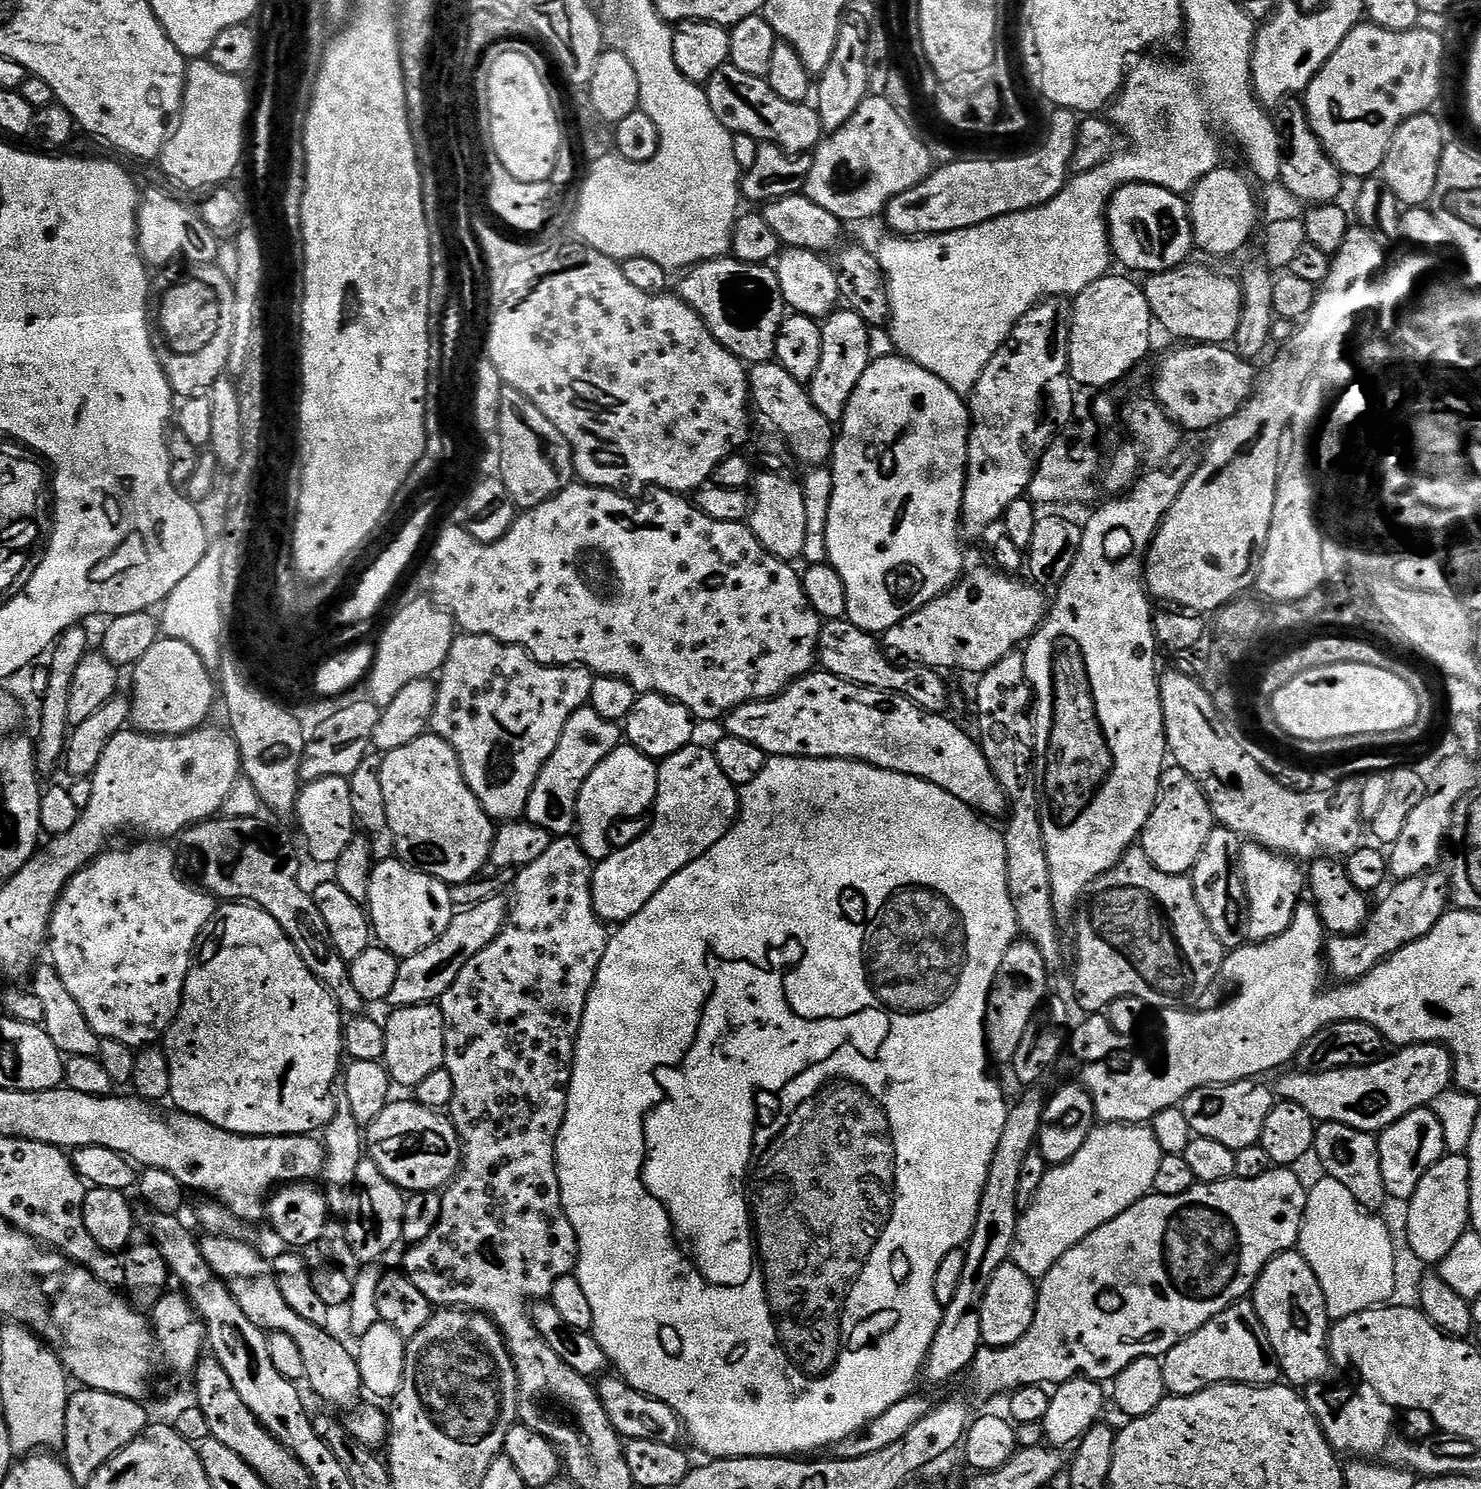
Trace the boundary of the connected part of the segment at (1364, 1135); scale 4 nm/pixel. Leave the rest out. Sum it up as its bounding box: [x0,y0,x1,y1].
[1312,1121,1388,1211]

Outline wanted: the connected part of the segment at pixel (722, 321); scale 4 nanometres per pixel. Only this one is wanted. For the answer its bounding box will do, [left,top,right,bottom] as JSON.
[678,258,786,366]

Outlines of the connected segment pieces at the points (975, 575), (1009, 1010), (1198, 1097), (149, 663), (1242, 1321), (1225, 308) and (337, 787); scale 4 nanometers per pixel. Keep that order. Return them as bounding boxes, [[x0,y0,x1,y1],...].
[[882,566,1046,674],[984,938,1050,1066],[1182,1079,1274,1152],[131,639,218,736],[1162,1298,1281,1396],[1142,262,1240,345],[295,777,358,865]]

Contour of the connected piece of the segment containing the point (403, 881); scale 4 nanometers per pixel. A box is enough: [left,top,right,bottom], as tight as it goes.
[366,860,453,958]

